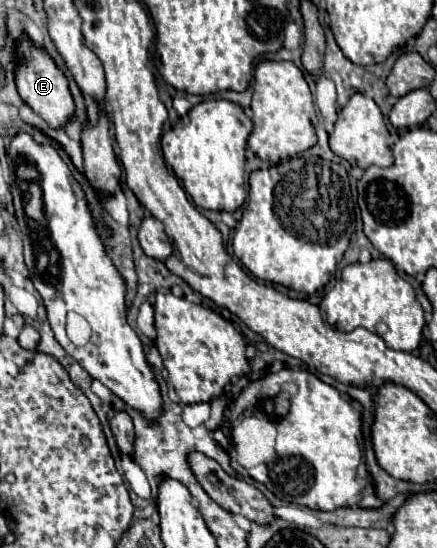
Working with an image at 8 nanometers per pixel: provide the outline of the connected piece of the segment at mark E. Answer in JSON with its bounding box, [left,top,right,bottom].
[16,37,74,129]

